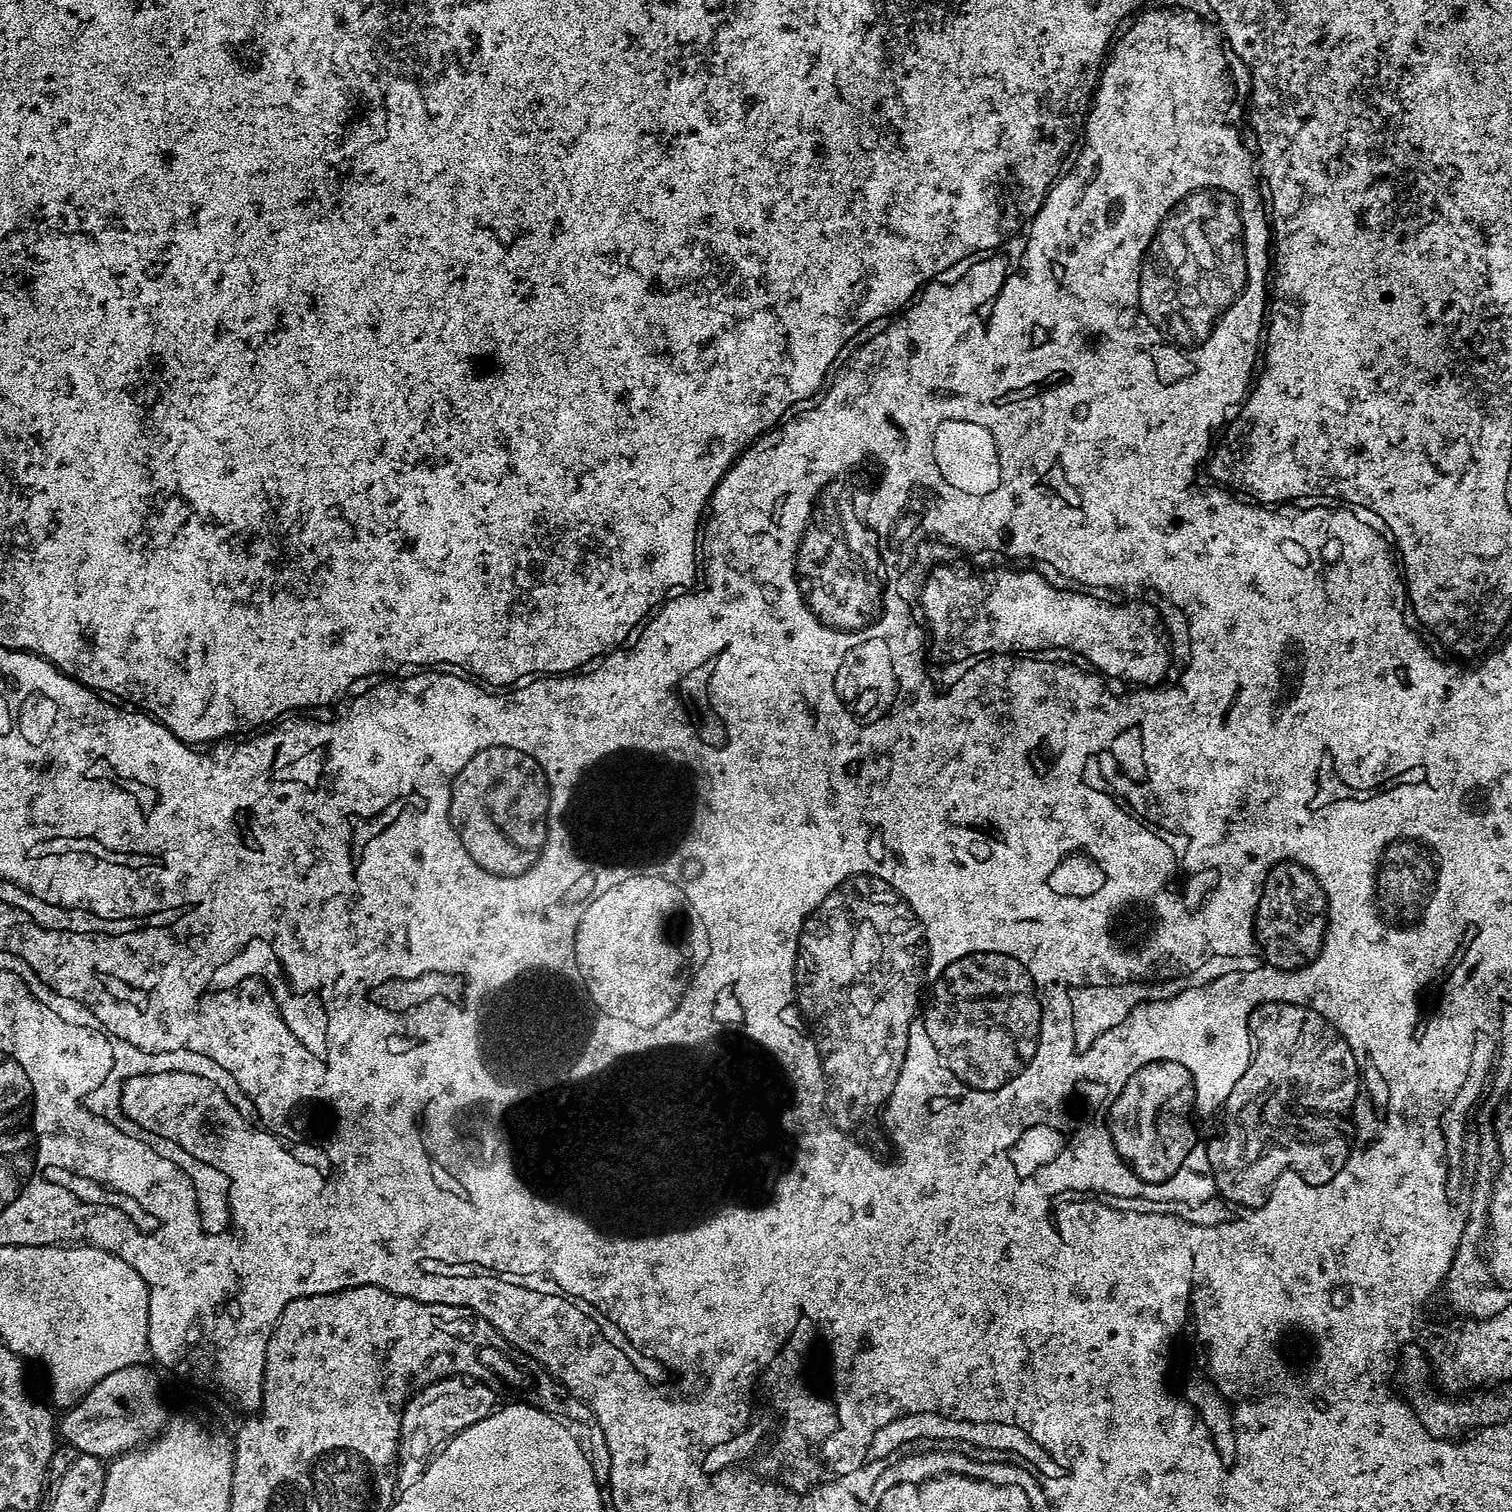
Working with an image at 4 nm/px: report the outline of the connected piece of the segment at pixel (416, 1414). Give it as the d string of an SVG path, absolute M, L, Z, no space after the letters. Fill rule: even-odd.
M448 1376L444 1380L439 1380L430 1386L419 1389L409 1399L404 1406L404 1414L400 1417L400 1455L398 1457L396 1483L401 1489L409 1488L421 1476L424 1469L428 1467L428 1461L449 1440L453 1440L462 1430L474 1426L474 1422L482 1422L482 1418L486 1418L491 1412L496 1411L498 1401L496 1401L496 1392L492 1387L491 1383L473 1380L470 1376Z

